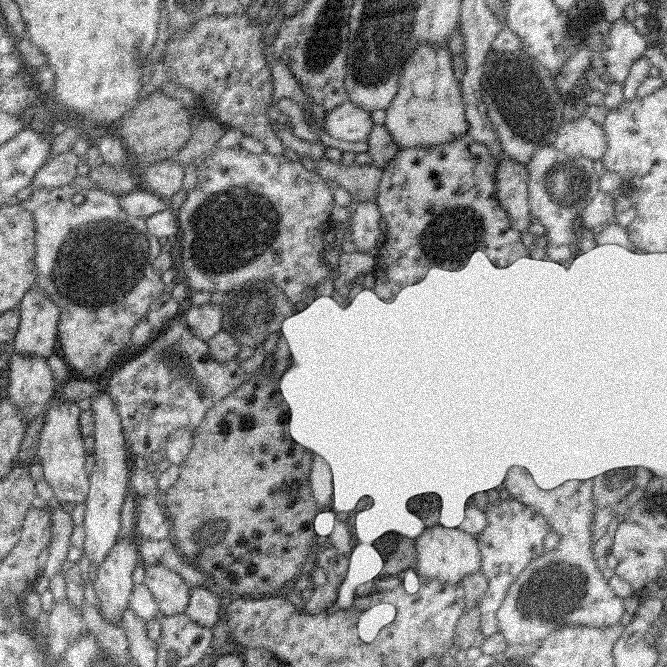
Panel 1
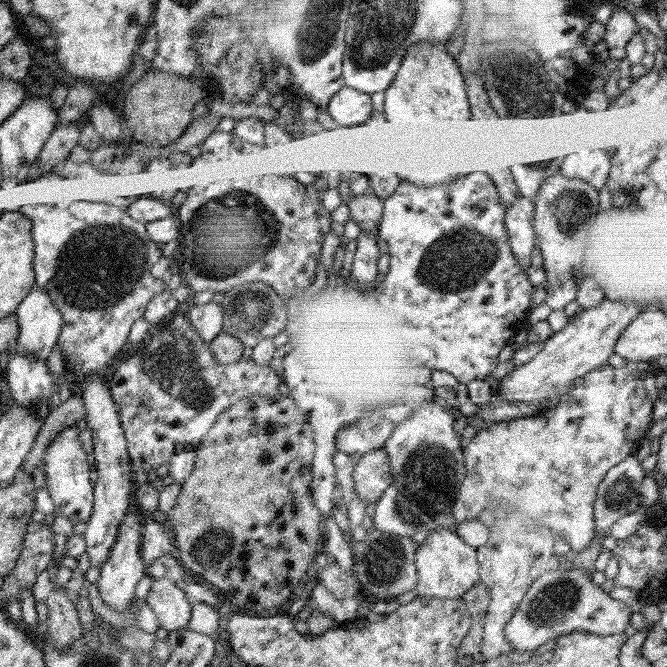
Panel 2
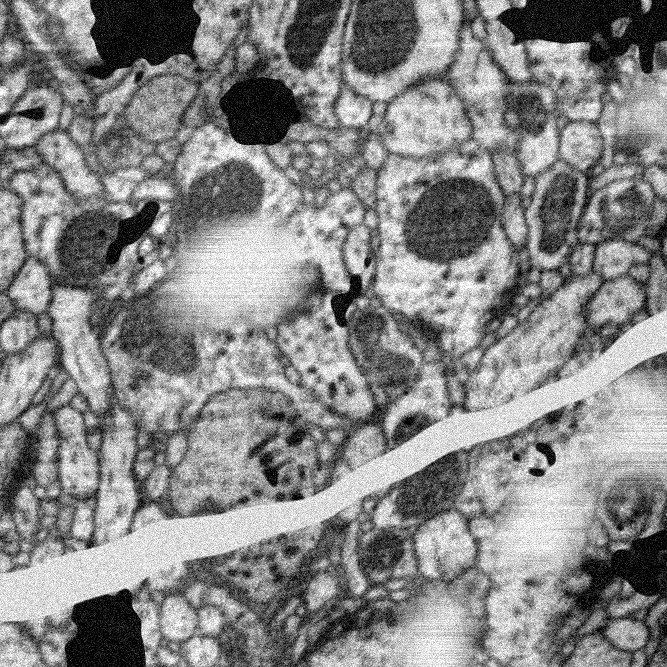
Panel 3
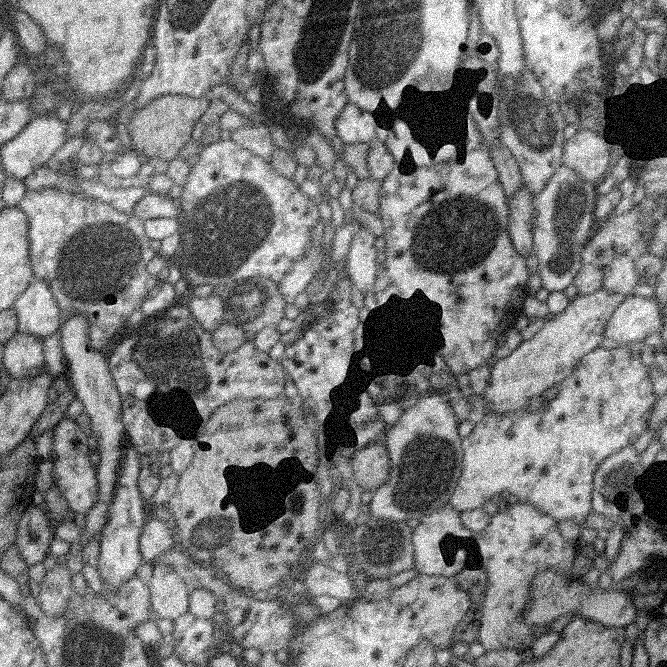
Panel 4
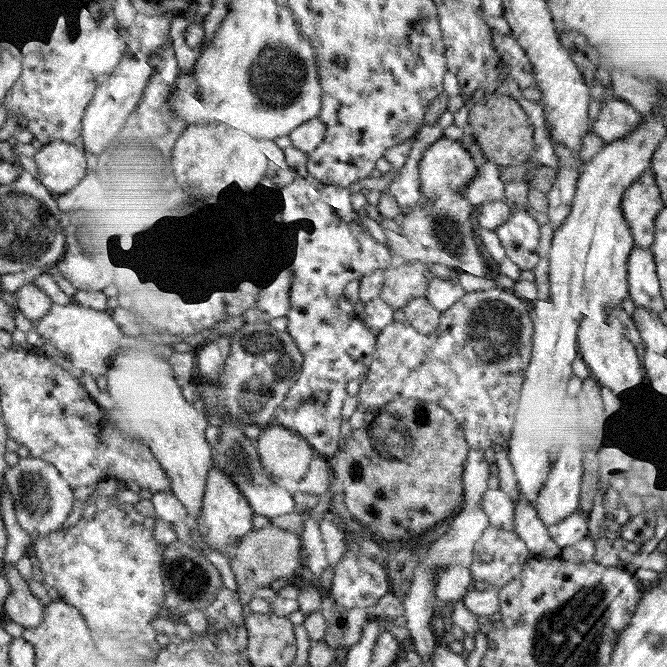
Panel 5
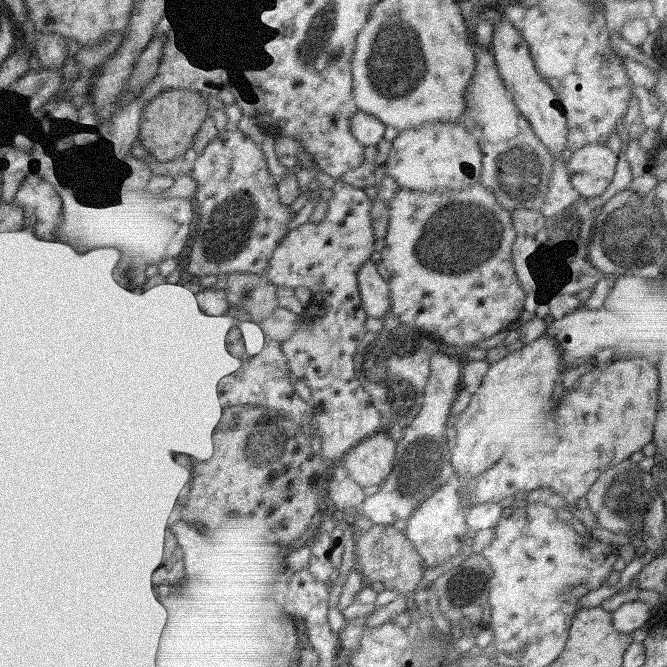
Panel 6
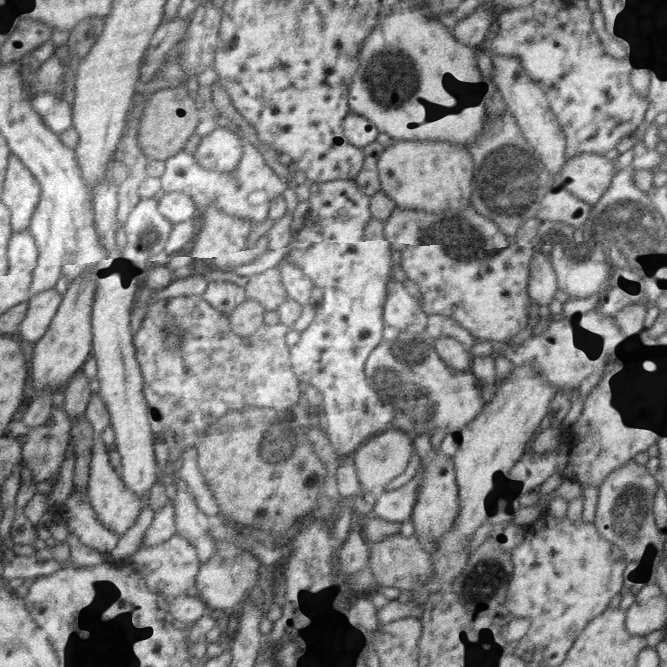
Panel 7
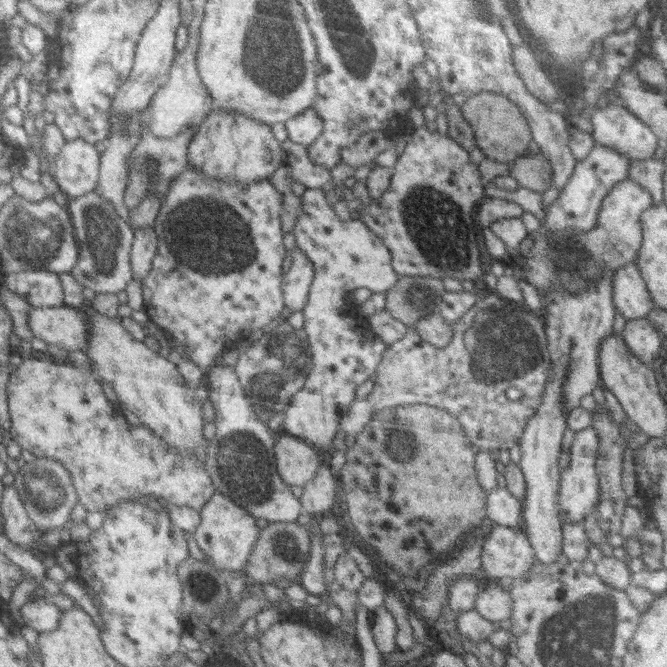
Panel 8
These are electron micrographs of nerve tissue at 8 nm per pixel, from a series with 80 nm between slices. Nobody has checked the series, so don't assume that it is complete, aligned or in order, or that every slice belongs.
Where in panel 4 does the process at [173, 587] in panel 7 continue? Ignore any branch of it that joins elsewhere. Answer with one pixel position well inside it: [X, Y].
[156, 539]

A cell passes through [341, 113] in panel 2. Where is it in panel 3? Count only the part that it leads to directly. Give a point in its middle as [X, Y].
[354, 111]

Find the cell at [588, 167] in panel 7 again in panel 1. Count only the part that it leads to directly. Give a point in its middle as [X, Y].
[578, 137]

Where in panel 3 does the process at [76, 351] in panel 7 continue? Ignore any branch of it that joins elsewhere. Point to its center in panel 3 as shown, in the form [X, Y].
[22, 374]

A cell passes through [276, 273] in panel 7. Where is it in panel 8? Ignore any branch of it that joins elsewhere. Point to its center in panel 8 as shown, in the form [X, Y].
[410, 299]

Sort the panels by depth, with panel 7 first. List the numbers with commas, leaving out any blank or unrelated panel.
7, 5, 6, 8, 3, 4, 2, 1

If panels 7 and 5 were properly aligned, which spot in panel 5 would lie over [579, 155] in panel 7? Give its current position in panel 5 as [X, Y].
[63, 148]

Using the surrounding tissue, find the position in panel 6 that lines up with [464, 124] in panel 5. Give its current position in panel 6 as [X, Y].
[213, 118]

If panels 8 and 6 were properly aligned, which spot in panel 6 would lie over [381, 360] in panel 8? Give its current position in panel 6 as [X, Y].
[285, 360]

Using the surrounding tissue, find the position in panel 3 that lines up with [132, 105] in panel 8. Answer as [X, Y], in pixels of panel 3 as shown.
[528, 90]

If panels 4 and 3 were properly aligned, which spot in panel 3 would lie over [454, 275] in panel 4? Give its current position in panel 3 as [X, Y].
[449, 260]

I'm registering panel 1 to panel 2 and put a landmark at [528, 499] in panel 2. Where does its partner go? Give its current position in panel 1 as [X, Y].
[526, 487]

